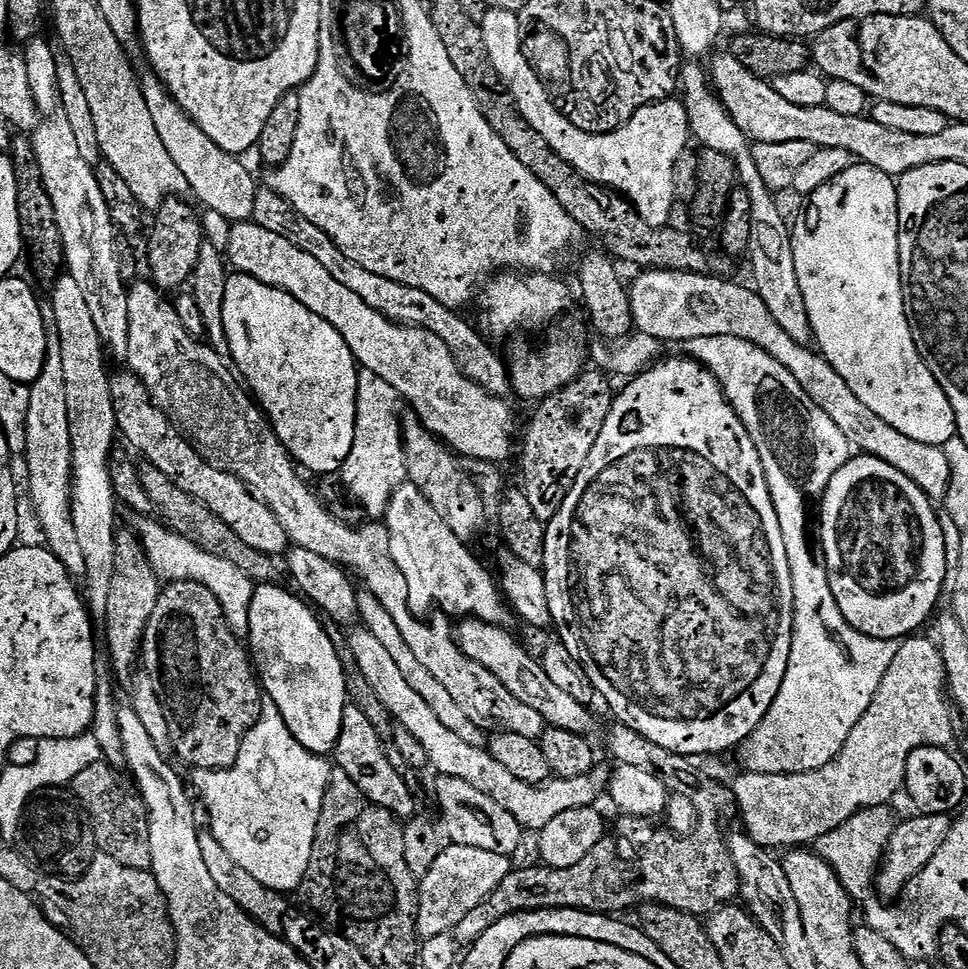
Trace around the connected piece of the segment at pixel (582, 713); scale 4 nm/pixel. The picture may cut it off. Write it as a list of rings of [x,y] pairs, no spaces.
[[[464,618],[459,621],[460,629],[454,633],[454,639],[460,645],[462,654],[468,660],[478,662],[478,666],[486,666],[518,702],[526,702],[530,710],[538,710],[542,714],[545,725],[561,728],[573,734],[588,734],[592,728],[592,716],[585,705],[575,701],[563,690],[558,690],[543,672],[541,661],[532,657],[505,627],[497,624],[487,624],[481,620]]]

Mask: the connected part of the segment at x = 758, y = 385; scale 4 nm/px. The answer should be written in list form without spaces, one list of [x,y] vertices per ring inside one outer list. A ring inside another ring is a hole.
[[[733,336],[685,340],[682,348],[685,357],[704,365],[708,373],[720,383],[725,398],[732,403],[732,409],[750,434],[762,462],[770,498],[778,514],[778,526],[782,526],[786,558],[790,562],[790,582],[794,594],[790,662],[786,678],[782,678],[782,690],[778,690],[778,698],[774,698],[766,718],[762,718],[760,725],[742,745],[743,767],[758,774],[818,770],[835,760],[842,750],[846,738],[850,738],[850,730],[854,730],[854,726],[858,726],[858,718],[866,714],[872,695],[878,690],[886,670],[890,670],[890,662],[894,662],[894,654],[898,654],[901,646],[900,640],[875,640],[848,625],[846,618],[842,618],[842,610],[838,610],[838,602],[834,602],[828,571],[818,559],[814,547],[814,525],[818,520],[814,509],[824,499],[830,478],[838,474],[840,467],[853,455],[854,449],[848,443],[846,434],[842,434],[842,430],[838,430],[838,426],[834,426],[834,422],[830,422],[830,418],[826,418],[821,408],[804,393],[802,386],[798,386],[794,374],[790,374],[782,362],[770,358],[766,350]]]

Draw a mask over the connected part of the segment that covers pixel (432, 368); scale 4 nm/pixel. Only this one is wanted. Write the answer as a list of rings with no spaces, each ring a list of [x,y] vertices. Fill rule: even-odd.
[[[237,221],[233,223],[228,234],[224,252],[229,265],[236,271],[258,279],[263,285],[274,286],[302,302],[312,314],[317,314],[340,334],[354,354],[357,365],[367,372],[374,373],[384,382],[389,382],[397,394],[415,413],[429,433],[439,437],[445,445],[461,457],[470,458],[469,461],[484,460],[487,464],[503,465],[503,460],[512,456],[512,439],[516,436],[516,420],[507,408],[505,401],[490,395],[479,384],[466,379],[460,372],[460,367],[454,362],[453,355],[445,342],[437,335],[430,334],[424,328],[414,328],[408,325],[398,325],[388,320],[363,302],[358,294],[347,289],[318,258],[294,245],[288,238],[280,234],[271,233],[252,221]]]

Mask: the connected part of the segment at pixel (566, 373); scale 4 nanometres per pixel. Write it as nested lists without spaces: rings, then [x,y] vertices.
[[[572,324],[569,328],[553,327],[548,341],[540,349],[532,348],[528,340],[512,338],[507,341],[508,356],[506,352],[506,365],[508,378],[512,384],[513,393],[524,400],[539,402],[547,396],[552,396],[568,384],[578,379],[585,371],[586,361],[590,356],[589,341],[584,341],[584,328],[580,324]]]

